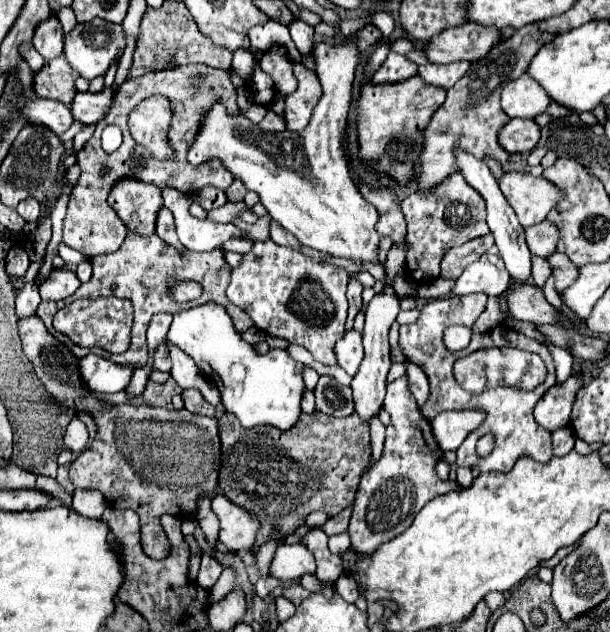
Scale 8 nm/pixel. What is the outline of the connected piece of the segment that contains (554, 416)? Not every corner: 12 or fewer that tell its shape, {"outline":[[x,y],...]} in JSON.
{"outline":[[584,372],[544,392],[534,408],[540,426],[554,432],[568,424]]}

